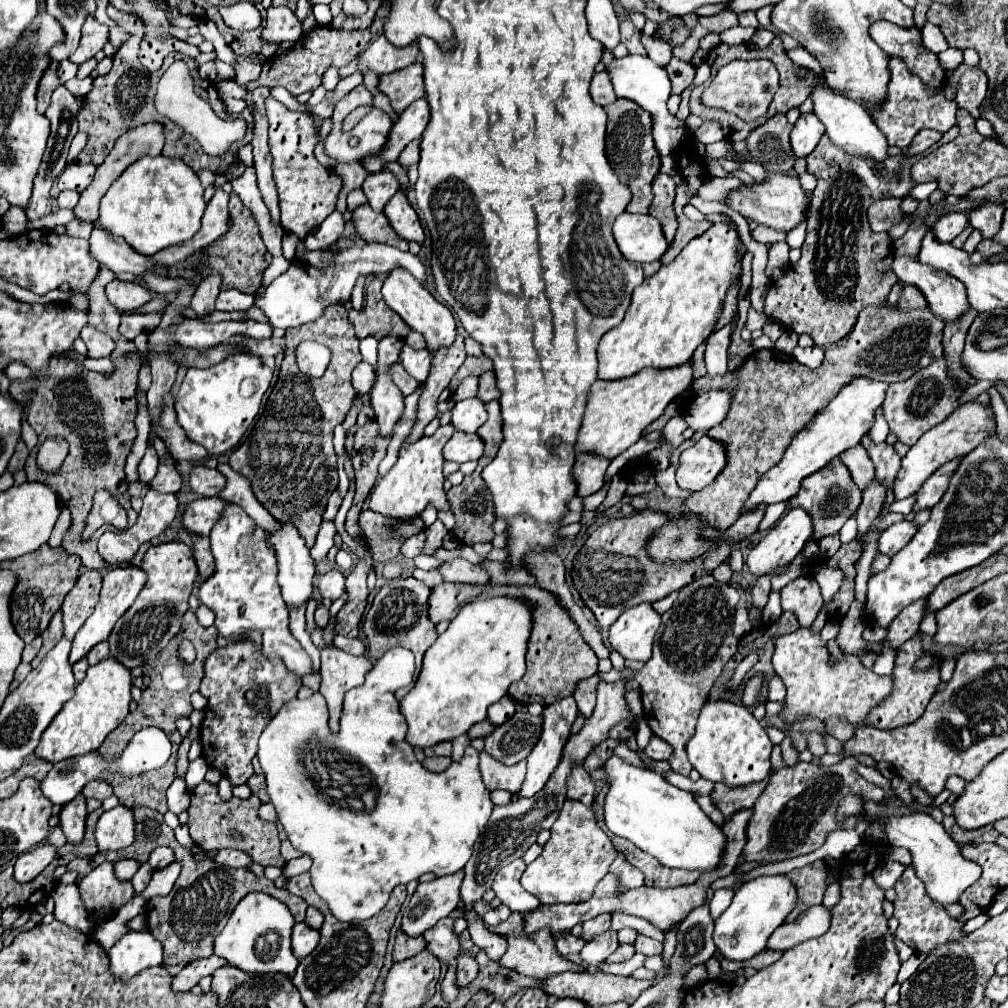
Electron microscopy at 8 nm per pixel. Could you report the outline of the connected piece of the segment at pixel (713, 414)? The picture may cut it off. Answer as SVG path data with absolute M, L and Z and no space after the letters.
M720 390L706 392L692 400L684 418L688 422L688 428L692 428L696 434L708 434L708 430L718 426L726 418L728 408L730 408L728 392L720 392Z

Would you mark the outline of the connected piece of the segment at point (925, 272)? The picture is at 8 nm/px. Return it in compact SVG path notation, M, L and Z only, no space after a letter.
M894 258L892 268L900 282L914 284L922 290L930 310L942 322L958 322L962 314L972 310L966 298L966 286L962 286L958 278L930 266L922 266L918 258Z

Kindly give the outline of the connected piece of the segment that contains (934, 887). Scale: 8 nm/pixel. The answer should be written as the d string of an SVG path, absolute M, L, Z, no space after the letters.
M920 812L910 816L888 816L888 818L882 818L882 822L886 824L888 842L892 846L904 846L912 852L914 856L912 866L918 878L926 884L926 892L930 894L930 898L938 902L942 908L950 904L958 904L958 898L962 896L962 892L980 878L982 868L976 862L962 858L960 846L946 834L944 826L936 822L930 814Z

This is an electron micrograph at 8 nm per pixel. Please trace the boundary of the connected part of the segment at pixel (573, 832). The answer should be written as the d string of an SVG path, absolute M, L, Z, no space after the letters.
M566 800L558 820L550 828L550 840L544 844L544 852L528 864L522 874L522 886L534 894L542 904L572 904L586 902L594 894L594 886L608 874L610 864L618 856L610 838L598 826L592 806L578 800Z

